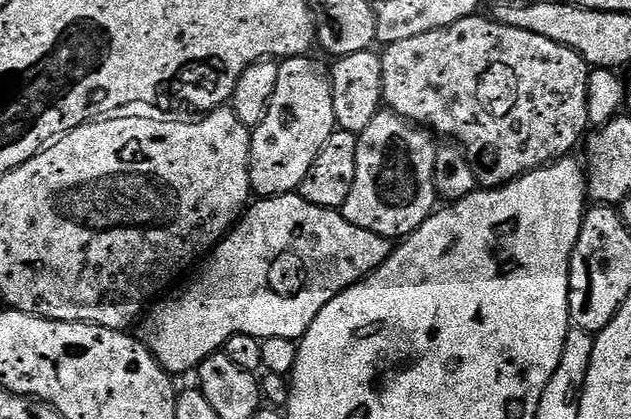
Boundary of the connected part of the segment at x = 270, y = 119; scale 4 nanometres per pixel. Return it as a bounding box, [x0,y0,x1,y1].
[249,55,338,197]

